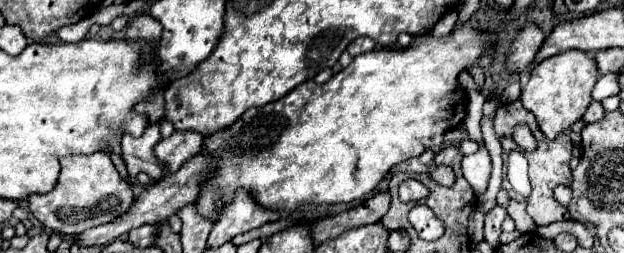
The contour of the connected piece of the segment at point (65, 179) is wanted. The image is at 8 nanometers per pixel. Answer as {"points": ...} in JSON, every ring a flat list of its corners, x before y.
{"points":[[95,152,89,156,65,156,61,160,61,174,51,194,29,196,29,208,33,216,47,228,61,236,77,236,79,232,107,224,125,214,133,202,129,184,119,176,107,152]]}

